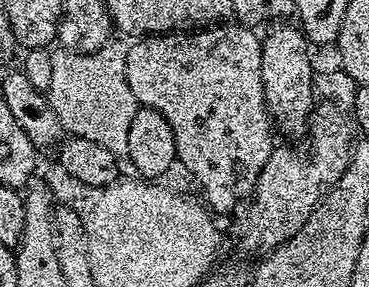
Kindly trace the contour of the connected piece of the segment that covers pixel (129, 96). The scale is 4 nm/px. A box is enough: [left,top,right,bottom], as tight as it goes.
[46,41,138,157]

